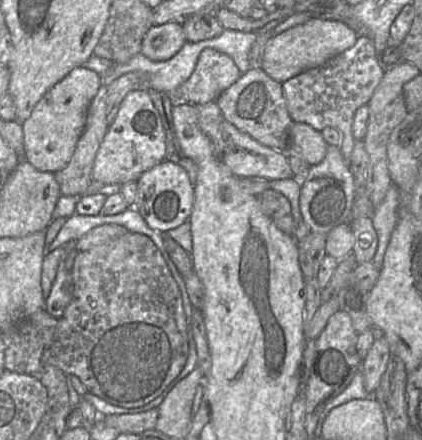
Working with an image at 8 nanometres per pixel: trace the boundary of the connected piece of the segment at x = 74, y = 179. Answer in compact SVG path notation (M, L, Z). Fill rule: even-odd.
M102 84L90 103L86 124L69 163L54 173L64 196L82 196L92 181L93 164L109 127L106 119L107 86Z

